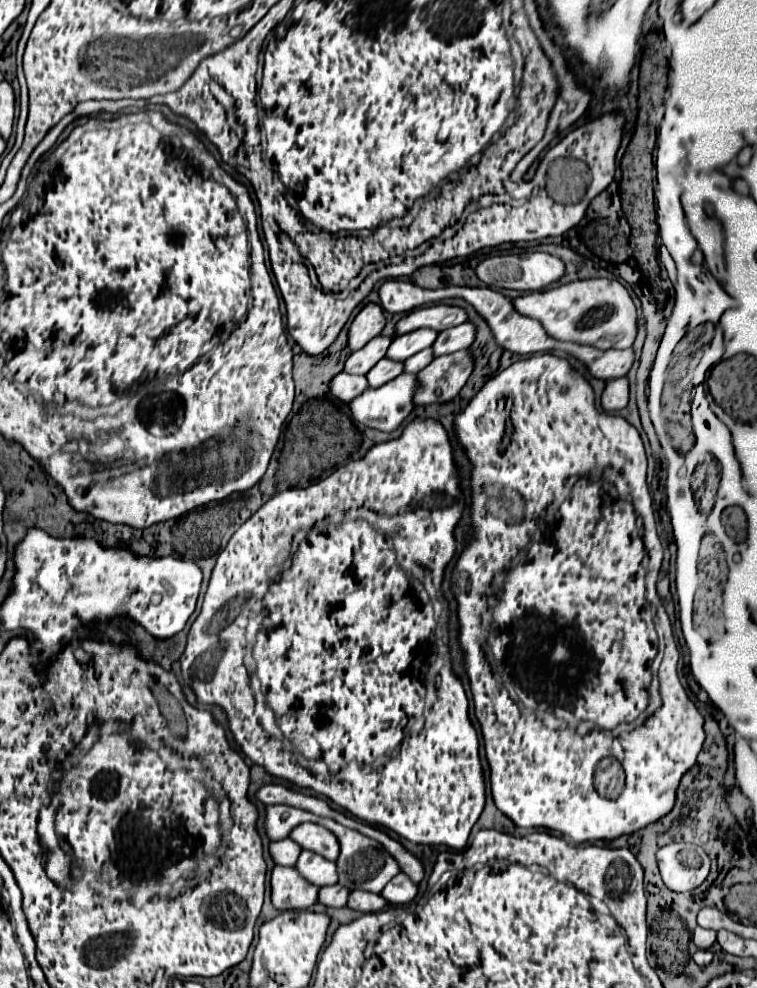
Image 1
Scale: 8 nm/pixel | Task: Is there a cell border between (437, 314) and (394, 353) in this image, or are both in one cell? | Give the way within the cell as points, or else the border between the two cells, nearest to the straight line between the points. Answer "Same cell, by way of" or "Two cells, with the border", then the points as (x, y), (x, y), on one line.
Two cells, with the border (398, 335), (403, 335), (404, 333), (411, 333), (412, 331), (421, 328), (433, 329), (434, 331), (439, 332)

